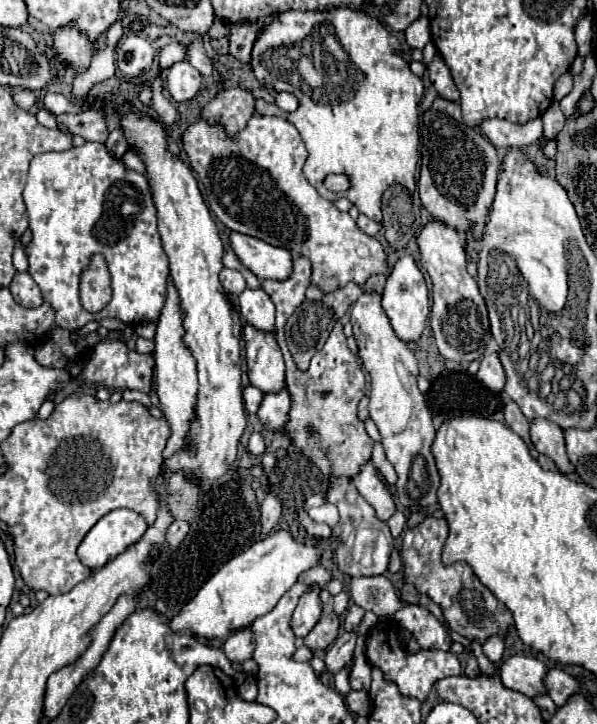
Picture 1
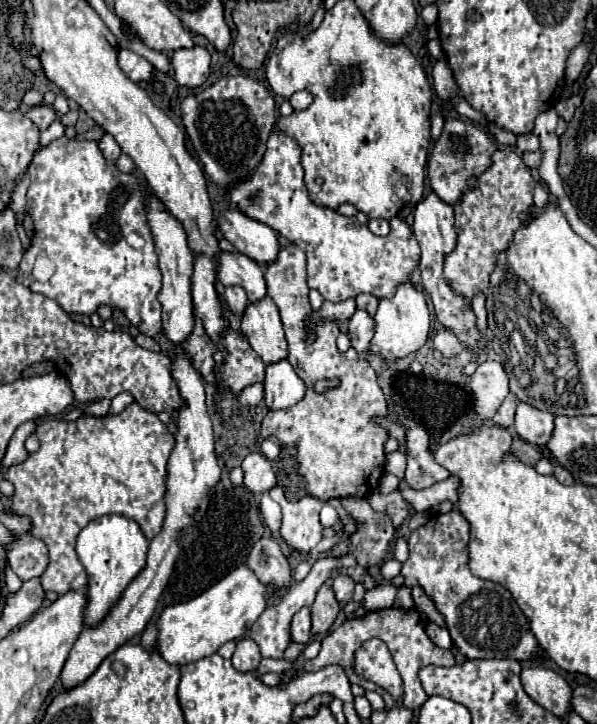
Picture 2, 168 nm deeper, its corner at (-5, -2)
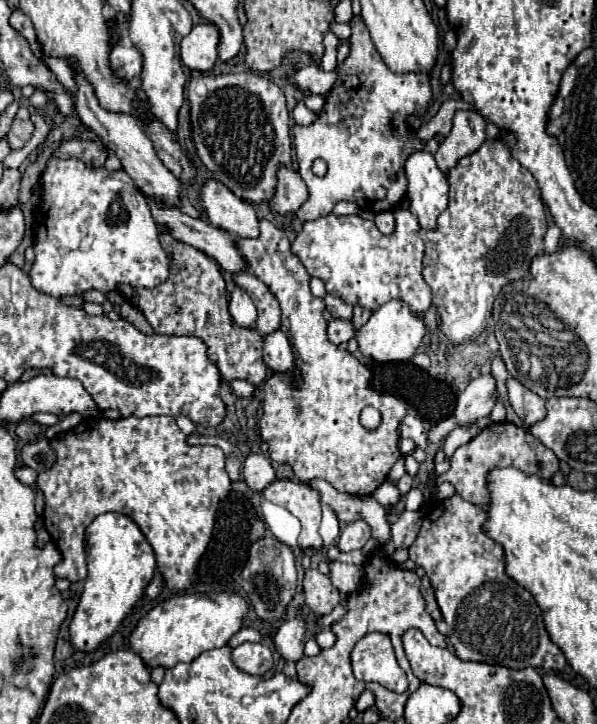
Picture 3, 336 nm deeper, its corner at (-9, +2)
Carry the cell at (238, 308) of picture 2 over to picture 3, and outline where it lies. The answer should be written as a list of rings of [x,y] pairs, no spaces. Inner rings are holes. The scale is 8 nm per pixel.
[[[236,286],[230,296],[230,314],[232,314],[234,322],[240,326],[254,328],[254,324],[256,324],[256,306],[254,306],[252,298],[248,296],[248,292],[240,286]]]

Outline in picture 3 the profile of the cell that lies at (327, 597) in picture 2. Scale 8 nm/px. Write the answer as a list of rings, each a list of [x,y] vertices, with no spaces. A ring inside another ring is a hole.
[[[306,570],[304,576],[304,598],[308,608],[316,618],[322,618],[332,612],[336,604],[340,604],[342,596],[336,586],[332,586],[330,578],[318,570]]]

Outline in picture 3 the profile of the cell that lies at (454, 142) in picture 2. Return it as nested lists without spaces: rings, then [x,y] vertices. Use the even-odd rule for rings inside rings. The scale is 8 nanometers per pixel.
[[[456,112],[450,134],[434,154],[438,168],[448,174],[460,158],[474,154],[486,142],[486,122],[478,112]]]

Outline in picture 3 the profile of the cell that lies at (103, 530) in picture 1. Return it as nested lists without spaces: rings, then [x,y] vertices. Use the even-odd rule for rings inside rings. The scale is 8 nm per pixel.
[[[106,512],[92,520],[86,528],[86,556],[88,578],[70,624],[70,638],[76,650],[94,650],[108,640],[140,602],[144,588],[156,572],[156,558],[152,546],[136,522],[124,514]]]

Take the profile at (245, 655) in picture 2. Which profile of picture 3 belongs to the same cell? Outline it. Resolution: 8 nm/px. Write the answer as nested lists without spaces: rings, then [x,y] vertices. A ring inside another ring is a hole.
[[[244,642],[232,650],[234,664],[254,676],[262,676],[272,668],[272,652],[262,642]]]

